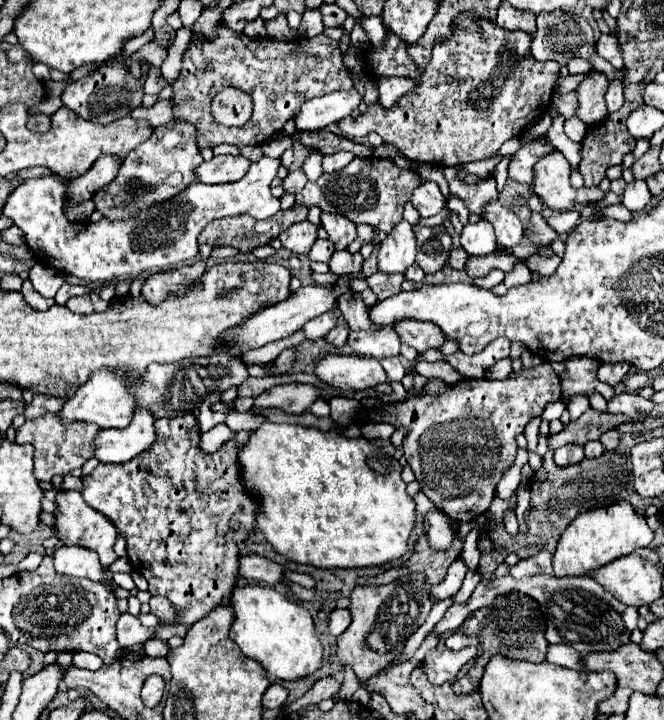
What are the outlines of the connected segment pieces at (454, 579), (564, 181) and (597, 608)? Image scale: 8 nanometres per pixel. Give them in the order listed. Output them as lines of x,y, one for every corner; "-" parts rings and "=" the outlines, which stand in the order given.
458,558
458,560
450,566
450,570
448,570
448,574
446,574
446,580
440,582
438,586
430,586
432,596
434,596
436,600
444,600
444,598
448,598
448,596
454,596
454,594
460,590
460,586
462,586
464,574
466,574
466,566
464,566
464,562
=
552,152
536,164
534,192
536,196
552,210
572,210
580,204
596,204
606,198
606,192
600,188
574,190
570,184
570,164
562,152
=
512,576
496,578
494,582
480,582
466,604
454,604
444,618
436,624
436,632
444,634
446,630
456,630
464,624
464,620
486,606
492,606
498,596
508,592
522,592
534,598
540,604
540,610
546,618
546,640
550,644
568,644
580,654
616,650
630,642
630,634
638,622
638,610
634,606
626,606
618,602
610,592
606,592
592,578
556,578
556,576
526,576
514,580

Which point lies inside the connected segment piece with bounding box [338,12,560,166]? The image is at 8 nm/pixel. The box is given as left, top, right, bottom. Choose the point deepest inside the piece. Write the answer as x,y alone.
483,87

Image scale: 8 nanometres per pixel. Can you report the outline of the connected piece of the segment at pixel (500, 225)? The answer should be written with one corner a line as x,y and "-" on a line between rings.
498,200
488,202
482,210
484,218
496,228
496,236
498,236
498,244
502,248
510,248
514,244
518,244
524,236
522,230
522,222
520,218
514,214
512,208
502,206

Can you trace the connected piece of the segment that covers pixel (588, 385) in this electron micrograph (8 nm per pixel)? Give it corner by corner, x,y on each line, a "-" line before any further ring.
572,358
566,362
566,370
560,374
562,380
562,402
566,404
572,396
588,396
592,392
600,392
606,400
614,396
614,388
602,384
596,378
600,362
596,358

